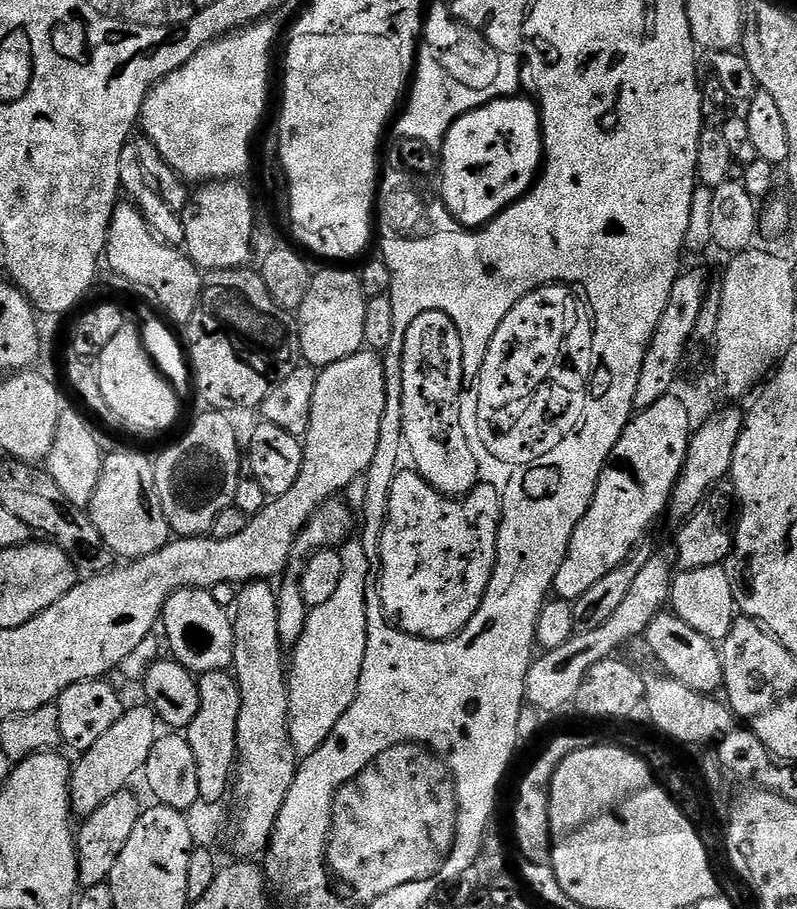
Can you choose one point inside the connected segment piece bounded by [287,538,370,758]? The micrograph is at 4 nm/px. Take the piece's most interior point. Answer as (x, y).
(325, 665)

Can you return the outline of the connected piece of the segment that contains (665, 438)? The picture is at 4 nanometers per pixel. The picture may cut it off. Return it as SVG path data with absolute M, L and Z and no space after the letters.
M666 395L658 398L658 402L654 402L654 406L649 408L641 408L629 420L626 430L622 434L622 438L618 438L618 442L614 446L614 450L608 459L608 465L602 470L600 481L596 484L596 493L590 502L590 510L586 510L586 514L582 518L582 522L578 522L578 526L574 530L574 534L570 538L570 546L566 550L566 558L562 558L562 566L558 566L558 574L556 575L556 582L554 585L554 592L559 599L567 600L569 602L576 600L582 594L586 594L586 590L590 590L590 586L594 586L594 582L599 582L601 578L606 578L606 574L610 574L610 570L614 570L614 566L618 566L625 558L636 549L637 544L645 539L644 536L648 532L648 527L659 518L660 515L665 515L666 509L669 507L672 499L672 488L676 484L676 480L680 477L680 471L684 465L684 459L688 453L688 443L692 440L692 433L694 427L690 422L690 417L686 414L686 408L678 400L678 398Z

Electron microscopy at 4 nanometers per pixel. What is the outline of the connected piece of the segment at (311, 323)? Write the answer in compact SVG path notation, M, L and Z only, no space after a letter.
M324 266L320 273L313 275L309 282L308 293L298 309L295 317L296 329L300 335L300 354L305 365L317 370L330 366L334 362L342 362L342 358L350 358L350 354L361 351L365 347L366 306L370 297L364 293L364 287L355 271L347 272L344 266Z

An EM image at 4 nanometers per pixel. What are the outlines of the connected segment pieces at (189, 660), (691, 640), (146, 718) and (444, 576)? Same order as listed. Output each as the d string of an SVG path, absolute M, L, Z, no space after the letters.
M183 588L168 599L162 617L162 636L171 659L186 666L193 674L223 672L231 669L234 654L232 616L229 609L214 602L206 588Z
M671 610L660 612L654 618L654 622L650 622L646 633L647 640L649 650L664 667L661 669L673 680L690 686L690 690L705 694L715 693L723 685L724 675L717 645L702 638L698 630L690 630L690 626L686 626L686 622L682 622L682 618L678 618L675 612Z
M140 702L137 708L129 707L122 718L118 718L118 722L114 722L114 726L110 726L110 730L106 730L98 742L94 742L94 746L83 749L81 756L84 757L75 761L70 782L72 810L77 817L94 814L94 810L98 810L106 798L114 798L114 794L125 791L131 785L128 783L135 778L139 768L141 771L147 765L150 750L154 750L158 739L156 728L155 710L149 708L147 703Z
M398 472L391 483L386 526L379 546L382 608L387 620L403 632L422 636L424 640L448 640L464 629L481 605L496 564L500 529L496 512L498 500L490 488L480 488L474 496L467 493L461 498L447 497L429 485L418 472Z

